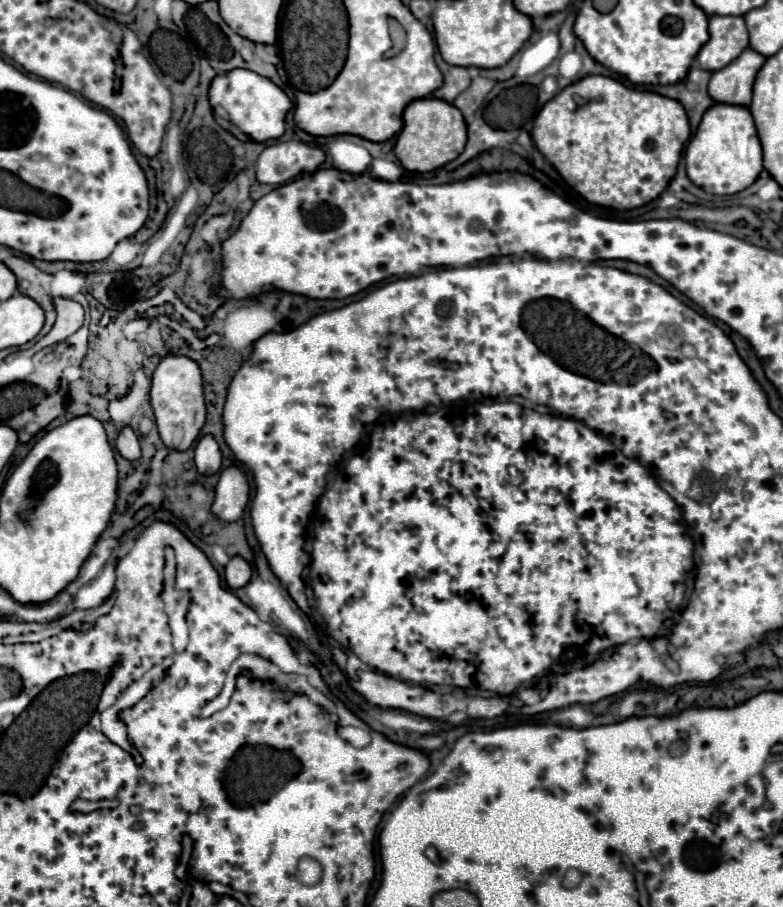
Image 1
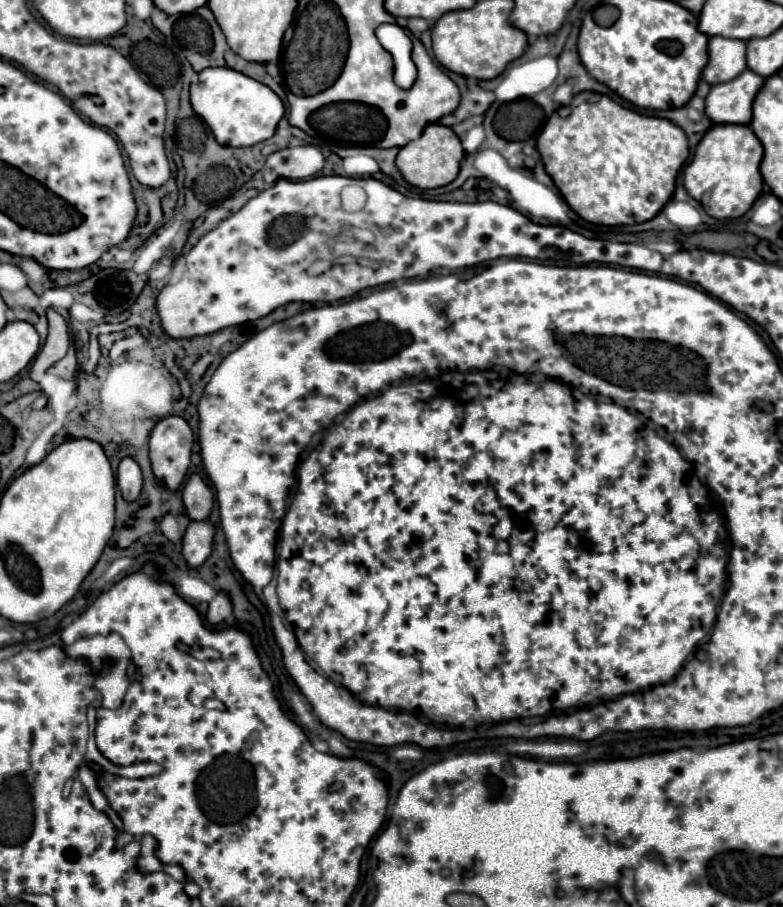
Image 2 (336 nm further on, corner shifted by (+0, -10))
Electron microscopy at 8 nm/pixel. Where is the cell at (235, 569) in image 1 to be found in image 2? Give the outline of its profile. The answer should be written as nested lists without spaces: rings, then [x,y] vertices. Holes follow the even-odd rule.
[[[225,592],[215,594],[215,598],[209,602],[209,610],[207,610],[207,622],[209,624],[221,624],[223,620],[227,620],[233,614],[233,606],[231,600]]]

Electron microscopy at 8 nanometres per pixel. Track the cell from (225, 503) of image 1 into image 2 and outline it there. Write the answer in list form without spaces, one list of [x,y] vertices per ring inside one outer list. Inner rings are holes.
[[[191,522],[183,536],[181,548],[187,566],[199,568],[211,554],[211,546],[213,546],[213,526],[209,522]]]

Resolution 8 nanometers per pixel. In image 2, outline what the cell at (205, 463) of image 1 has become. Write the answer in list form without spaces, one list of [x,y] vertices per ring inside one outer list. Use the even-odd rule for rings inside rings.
[[[193,474],[185,488],[183,488],[183,504],[185,504],[185,512],[189,516],[189,520],[201,522],[207,520],[213,508],[213,492],[209,490],[209,486],[203,482],[201,476]]]

